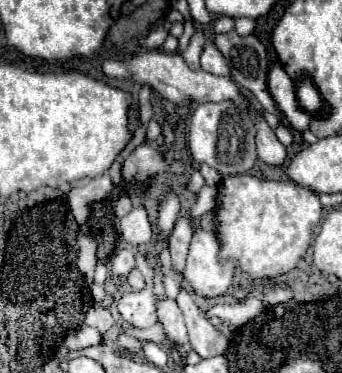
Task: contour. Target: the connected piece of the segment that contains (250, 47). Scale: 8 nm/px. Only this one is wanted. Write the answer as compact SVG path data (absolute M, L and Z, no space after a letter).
M230 30L226 34L216 36L216 46L230 66L232 80L236 80L240 88L250 90L254 98L260 102L260 106L266 112L272 112L280 120L280 124L284 124L284 114L274 104L266 88L266 74L268 74L266 48L258 40L258 36L254 34L240 36L236 34L236 30Z

